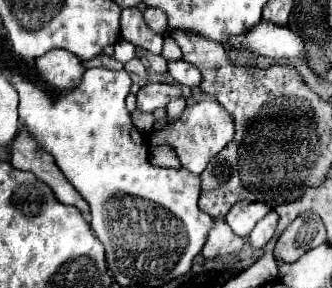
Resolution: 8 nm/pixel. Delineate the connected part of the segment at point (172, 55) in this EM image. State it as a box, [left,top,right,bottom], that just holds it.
[162,35,182,61]

